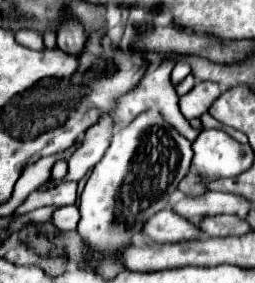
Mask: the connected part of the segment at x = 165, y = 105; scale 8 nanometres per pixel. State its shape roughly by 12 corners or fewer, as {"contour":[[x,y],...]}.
{"contour":[[172,60],[148,68],[116,102],[114,124],[128,126],[140,112],[156,108],[182,136],[196,140],[180,114],[170,86]]}

